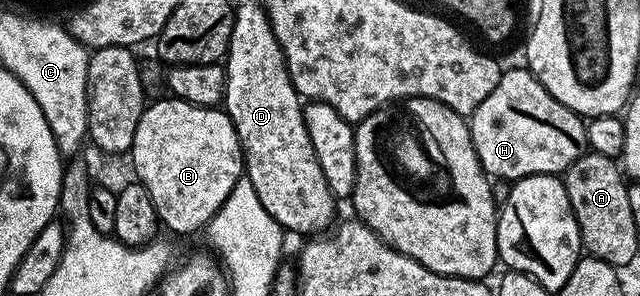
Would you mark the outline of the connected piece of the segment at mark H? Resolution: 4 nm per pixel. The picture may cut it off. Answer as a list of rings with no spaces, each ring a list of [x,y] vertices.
[[[504,70],[493,93],[489,93],[469,116],[477,157],[488,176],[496,180],[559,175],[588,150],[584,120],[554,99],[530,70],[522,70]]]

